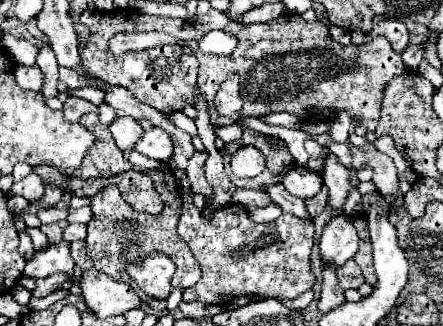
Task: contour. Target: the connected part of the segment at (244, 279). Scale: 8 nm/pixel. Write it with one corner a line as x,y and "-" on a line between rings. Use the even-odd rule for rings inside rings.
193,194
183,196
183,212
179,218
179,238
187,242
189,250
193,252
197,264
201,266
201,280
183,290
183,300
199,300
209,304
223,304
227,300
239,298
239,296
285,296
285,298
297,298
305,290
309,290
315,282
315,276
309,266
309,254
313,248
315,238
315,226
309,218
297,218
293,214
281,214
271,224
255,224
249,214
243,210
243,206
231,204
215,211
213,218
205,220
201,212
191,202

